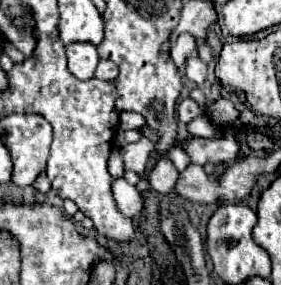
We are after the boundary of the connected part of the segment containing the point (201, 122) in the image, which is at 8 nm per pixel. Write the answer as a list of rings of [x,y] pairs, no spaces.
[[[197,117],[191,123],[187,123],[187,131],[191,137],[215,137],[215,127],[207,117]]]

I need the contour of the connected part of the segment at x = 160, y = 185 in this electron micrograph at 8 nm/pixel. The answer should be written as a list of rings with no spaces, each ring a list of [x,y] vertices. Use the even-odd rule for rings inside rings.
[[[159,159],[155,169],[149,175],[149,183],[157,193],[171,193],[177,181],[177,169],[171,159]]]

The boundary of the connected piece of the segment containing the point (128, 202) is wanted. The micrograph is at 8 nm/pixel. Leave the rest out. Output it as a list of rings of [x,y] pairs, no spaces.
[[[123,177],[115,179],[113,195],[115,195],[115,205],[117,205],[119,213],[123,213],[125,217],[139,217],[141,215],[141,211],[143,211],[143,197]]]

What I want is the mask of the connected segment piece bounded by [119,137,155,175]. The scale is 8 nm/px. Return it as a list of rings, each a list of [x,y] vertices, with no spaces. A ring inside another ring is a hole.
[[[141,137],[141,141],[137,141],[137,143],[123,145],[119,151],[121,151],[121,157],[123,157],[125,169],[131,169],[137,175],[143,175],[145,173],[145,167],[147,167],[149,153],[153,151],[153,147],[155,145],[147,137]]]

